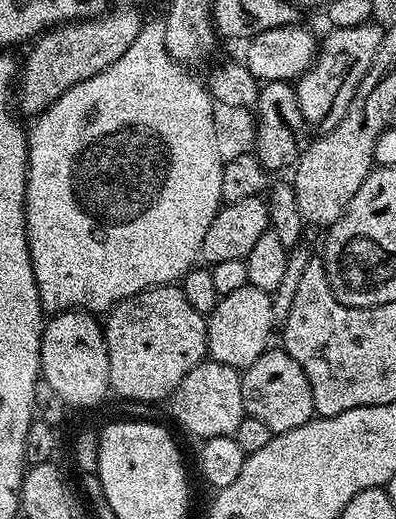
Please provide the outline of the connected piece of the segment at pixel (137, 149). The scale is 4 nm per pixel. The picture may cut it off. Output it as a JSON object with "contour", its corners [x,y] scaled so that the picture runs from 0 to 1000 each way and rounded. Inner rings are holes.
{"contour":[[[366,40],[354,52],[354,67],[338,77],[338,85],[328,85],[328,92],[318,92],[318,100],[308,100],[308,108],[298,108],[298,116],[288,116],[288,123],[278,123],[278,131],[258,131],[258,139],[247,139],[247,146],[227,146],[227,154],[187,162],[187,170],[177,170],[157,185],[146,185],[146,193],[136,193],[136,200],[126,200],[88,229],[91,235],[68,252],[71,260],[71,353],[66,355],[66,370],[61,372],[61,445],[71,451],[71,484],[76,486],[76,501],[86,516],[86,532],[91,534],[91,553],[101,565],[101,584],[111,590],[114,599],[124,607],[152,605],[162,597],[217,597],[225,601],[270,601],[313,574],[338,570],[361,559],[376,559],[391,551],[422,551],[442,545],[462,536],[470,522],[487,518],[490,507],[505,497],[505,480],[510,478],[510,462],[520,455],[520,445],[530,441],[530,432],[540,424],[540,416],[556,405],[561,395],[561,324],[568,310],[551,297],[545,270],[540,270],[540,216],[535,204],[540,191],[520,171],[513,156],[503,158],[492,150],[492,141],[477,139],[457,121],[444,119],[429,108],[429,100],[419,100],[419,54],[412,40],[394,42]]]}

